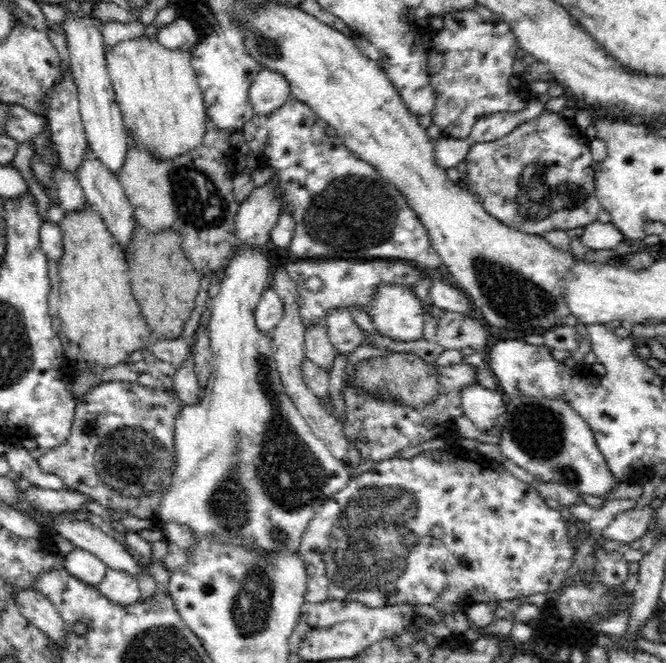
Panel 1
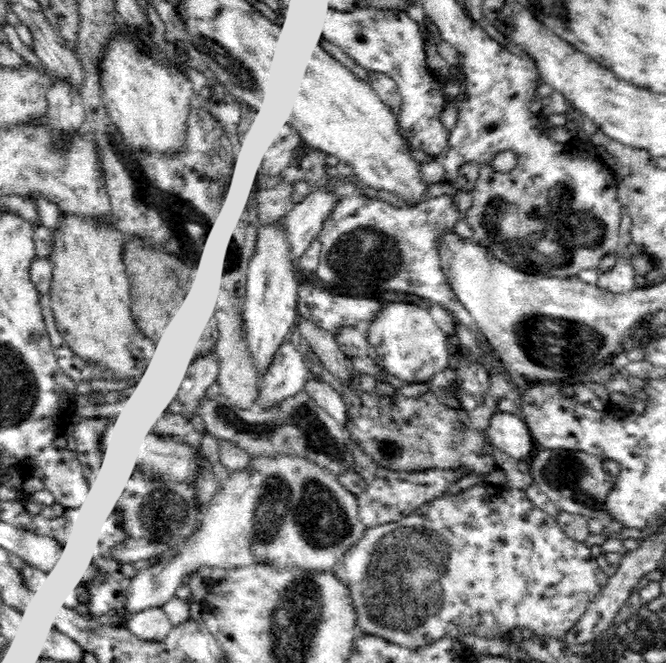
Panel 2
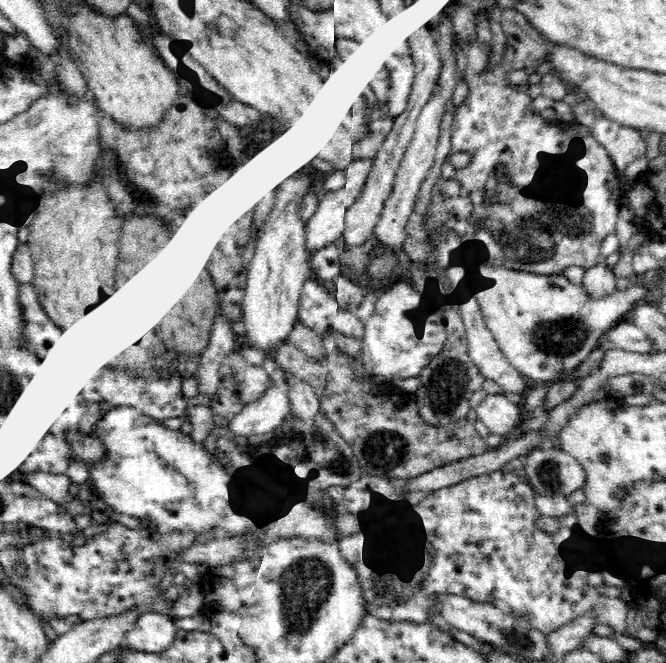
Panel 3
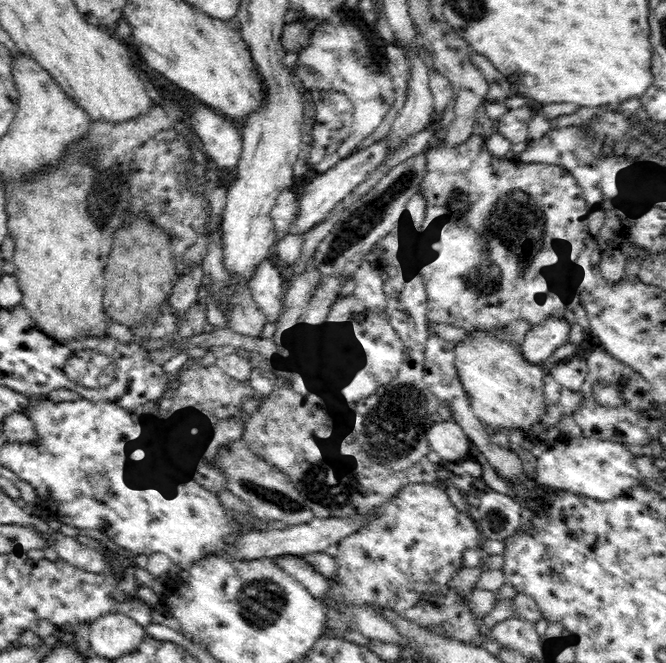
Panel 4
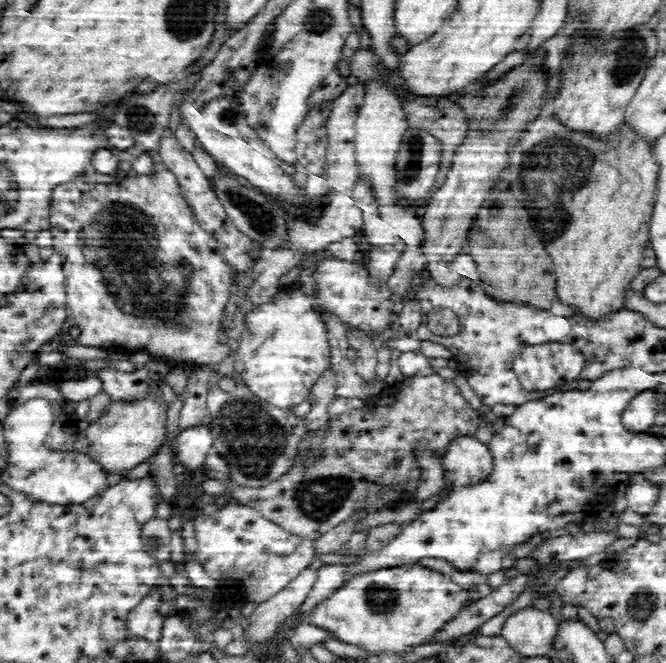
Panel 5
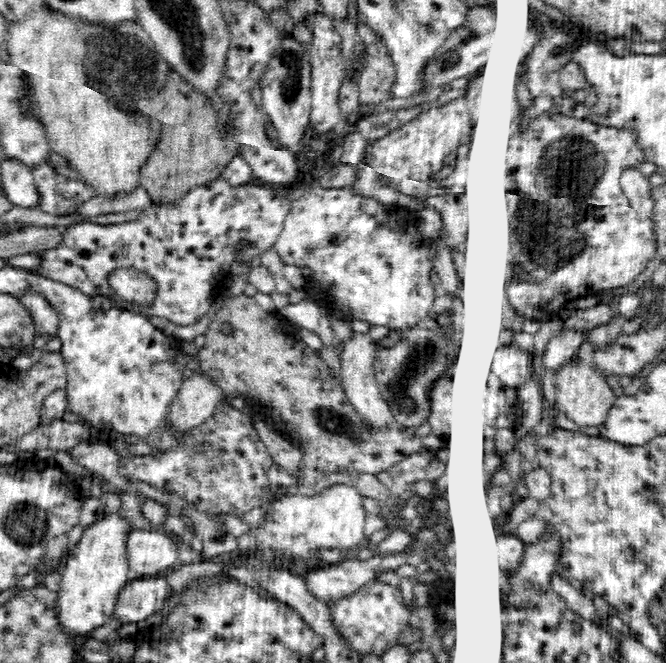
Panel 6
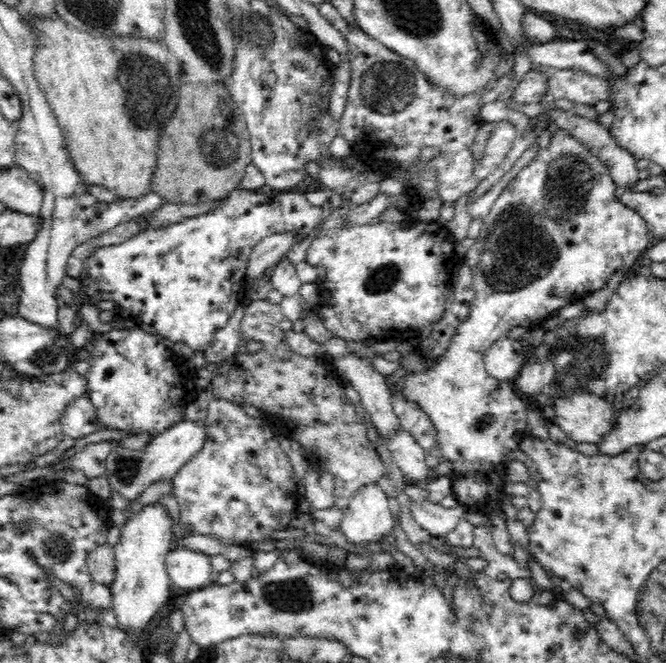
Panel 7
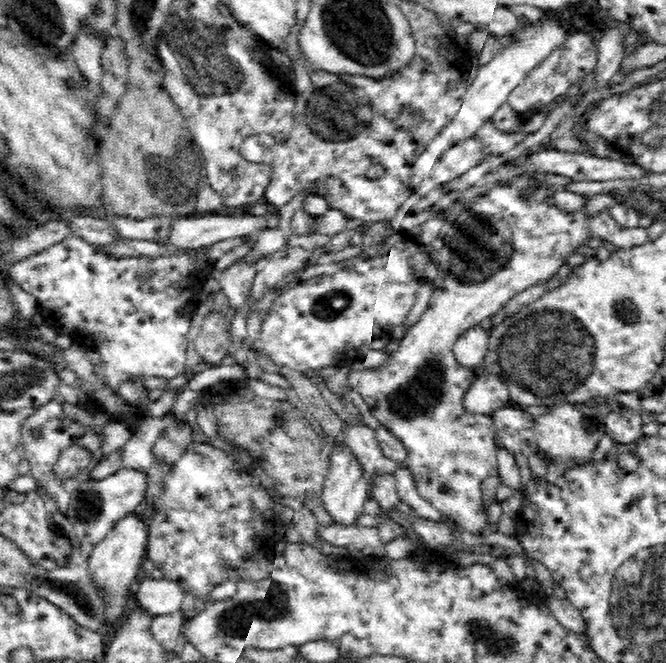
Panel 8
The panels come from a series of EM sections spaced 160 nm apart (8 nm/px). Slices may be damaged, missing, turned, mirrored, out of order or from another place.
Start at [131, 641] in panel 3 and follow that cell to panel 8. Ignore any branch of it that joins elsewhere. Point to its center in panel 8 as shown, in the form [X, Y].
[158, 597]

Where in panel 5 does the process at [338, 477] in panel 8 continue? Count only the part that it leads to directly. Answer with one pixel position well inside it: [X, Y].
[397, 608]

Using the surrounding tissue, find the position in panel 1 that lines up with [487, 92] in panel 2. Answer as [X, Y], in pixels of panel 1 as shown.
[464, 50]

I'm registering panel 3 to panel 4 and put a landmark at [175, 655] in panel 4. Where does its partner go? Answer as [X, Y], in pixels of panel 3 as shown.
[215, 648]

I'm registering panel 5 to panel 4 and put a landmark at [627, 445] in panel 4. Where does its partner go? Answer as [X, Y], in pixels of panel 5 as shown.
[14, 465]

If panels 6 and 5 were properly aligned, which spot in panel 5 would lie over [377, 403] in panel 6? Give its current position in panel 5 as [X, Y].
[301, 471]

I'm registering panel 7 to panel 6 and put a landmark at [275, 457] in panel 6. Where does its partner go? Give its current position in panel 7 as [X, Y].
[297, 474]

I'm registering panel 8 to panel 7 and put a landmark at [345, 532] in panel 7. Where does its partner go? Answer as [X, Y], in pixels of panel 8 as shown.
[320, 537]

